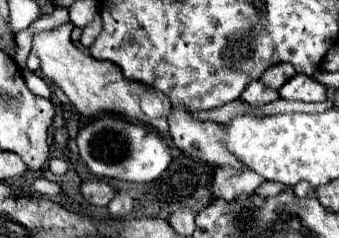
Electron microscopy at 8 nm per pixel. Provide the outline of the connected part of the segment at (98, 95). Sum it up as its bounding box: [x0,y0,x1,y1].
[33,22,171,134]

